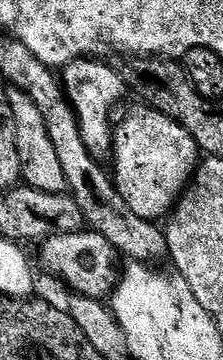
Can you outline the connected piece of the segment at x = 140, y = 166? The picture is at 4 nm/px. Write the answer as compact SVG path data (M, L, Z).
M139 105L136 111L129 112L123 124L120 127L118 124L114 130L114 155L115 188L137 217L152 221L172 214L201 162L201 152L194 137L176 119L146 105Z

